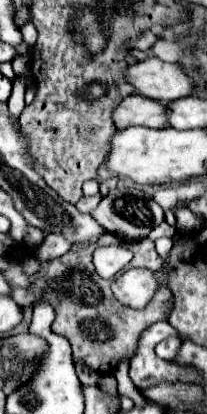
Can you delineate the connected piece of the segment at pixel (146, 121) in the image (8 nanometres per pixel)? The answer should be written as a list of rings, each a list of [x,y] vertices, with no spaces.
[[[140,95],[124,97],[112,113],[116,129],[126,129],[132,125],[162,129],[164,123],[164,103],[156,103],[154,99],[144,99]]]

